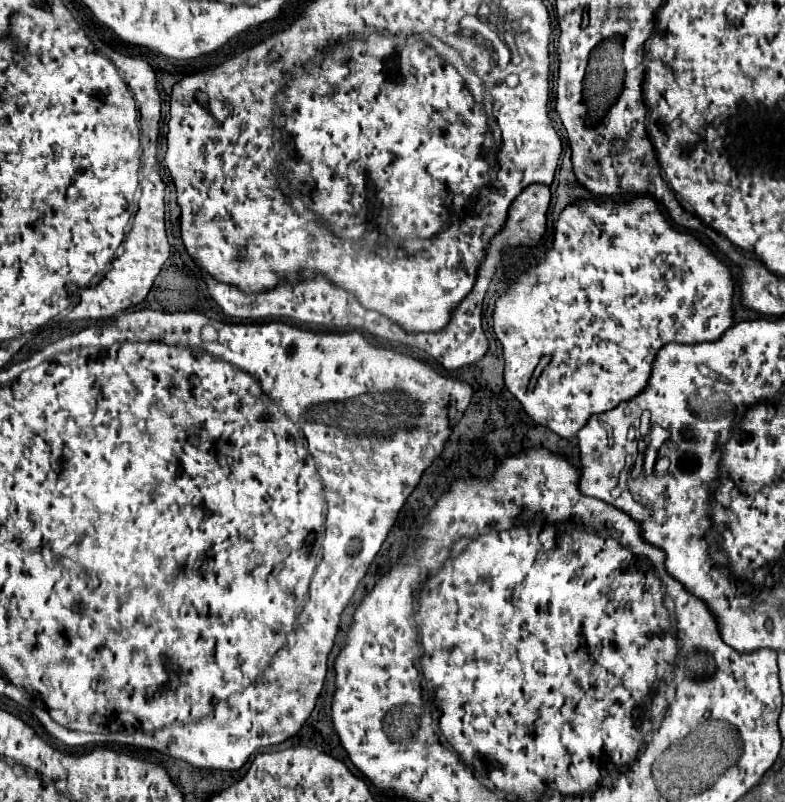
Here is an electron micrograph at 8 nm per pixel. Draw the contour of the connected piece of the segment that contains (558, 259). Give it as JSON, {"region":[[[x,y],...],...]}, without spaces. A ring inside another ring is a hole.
{"region":[[[637,197],[629,203],[595,203],[595,201],[581,201],[577,205],[569,205],[563,209],[553,237],[553,247],[547,251],[541,265],[531,267],[527,273],[523,273],[515,283],[509,287],[509,291],[497,299],[495,313],[493,313],[493,331],[503,347],[505,357],[505,387],[513,393],[513,397],[523,405],[527,415],[535,419],[539,425],[549,427],[561,437],[575,437],[575,433],[587,423],[587,419],[595,413],[609,411],[617,407],[621,401],[627,401],[635,397],[645,385],[651,375],[651,363],[657,355],[657,351],[665,343],[701,343],[701,341],[715,341],[719,339],[727,327],[733,325],[733,313],[731,313],[731,299],[733,299],[733,279],[729,269],[695,237],[675,231],[671,223],[667,223],[667,217],[659,211],[657,201],[651,197]],[[543,355],[551,355],[549,365],[543,369],[543,373],[537,379],[535,389],[529,389],[527,383],[531,381],[531,371],[539,365],[539,359]]]}

